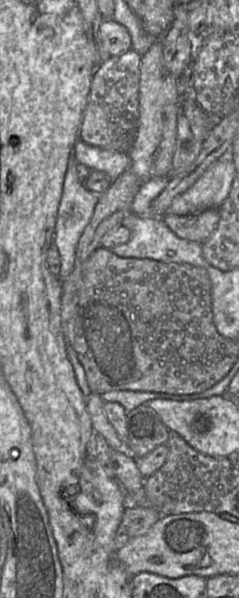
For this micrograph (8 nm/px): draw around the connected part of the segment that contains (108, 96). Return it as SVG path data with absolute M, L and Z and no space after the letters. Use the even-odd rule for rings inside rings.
M134 49L111 56L99 66L92 78L79 139L104 149L128 153L137 129L141 57Z

